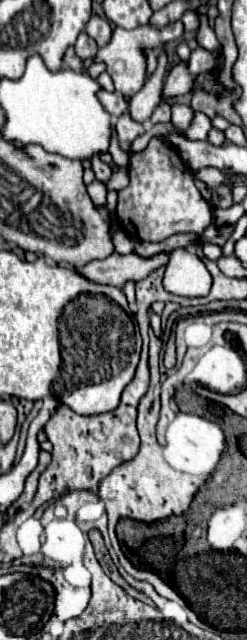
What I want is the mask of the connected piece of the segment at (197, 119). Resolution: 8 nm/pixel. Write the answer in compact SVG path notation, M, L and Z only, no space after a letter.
M193 111L193 113L195 115L193 115L191 125L187 129L181 129L181 133L191 141L195 141L195 139L203 139L205 141L207 139L207 131L211 129L211 119L207 115L199 113L199 111Z

